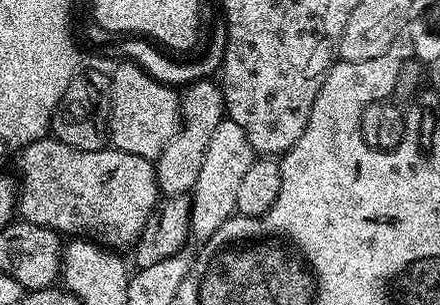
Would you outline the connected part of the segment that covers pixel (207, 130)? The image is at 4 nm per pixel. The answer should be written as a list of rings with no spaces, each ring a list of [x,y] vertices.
[[[203,79],[192,81],[181,90],[182,124],[178,130],[178,136],[173,137],[162,149],[160,156],[156,158],[154,170],[158,176],[158,192],[166,197],[181,197],[189,194],[194,188],[196,179],[200,176],[200,167],[204,163],[204,151],[208,151],[208,139],[212,139],[212,131],[224,120],[224,106],[222,103],[222,87],[217,80]]]

